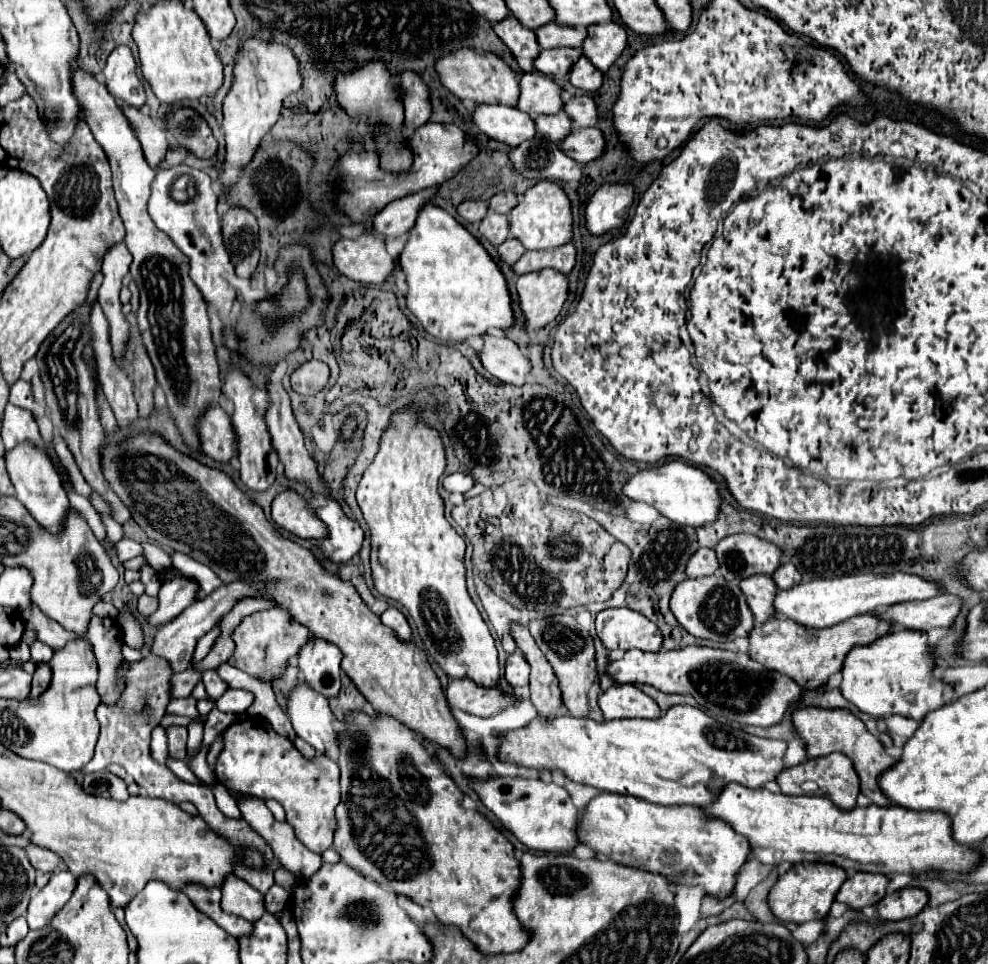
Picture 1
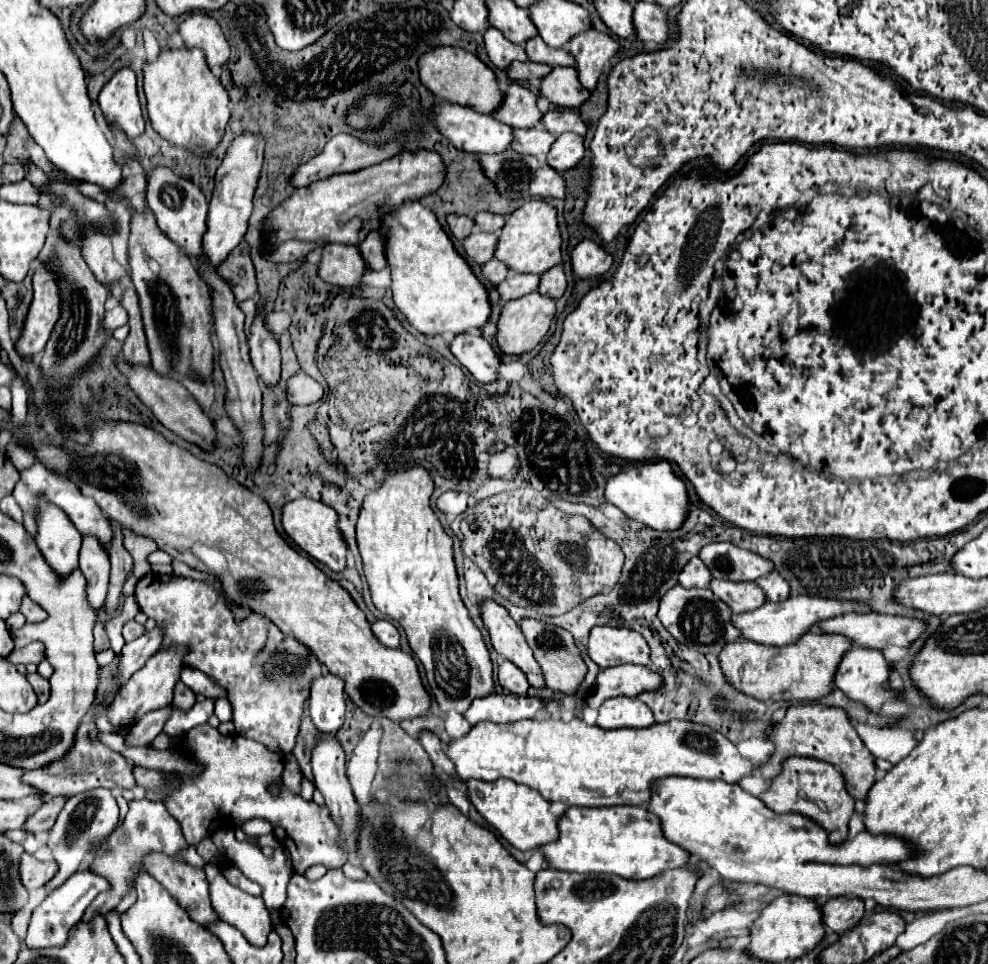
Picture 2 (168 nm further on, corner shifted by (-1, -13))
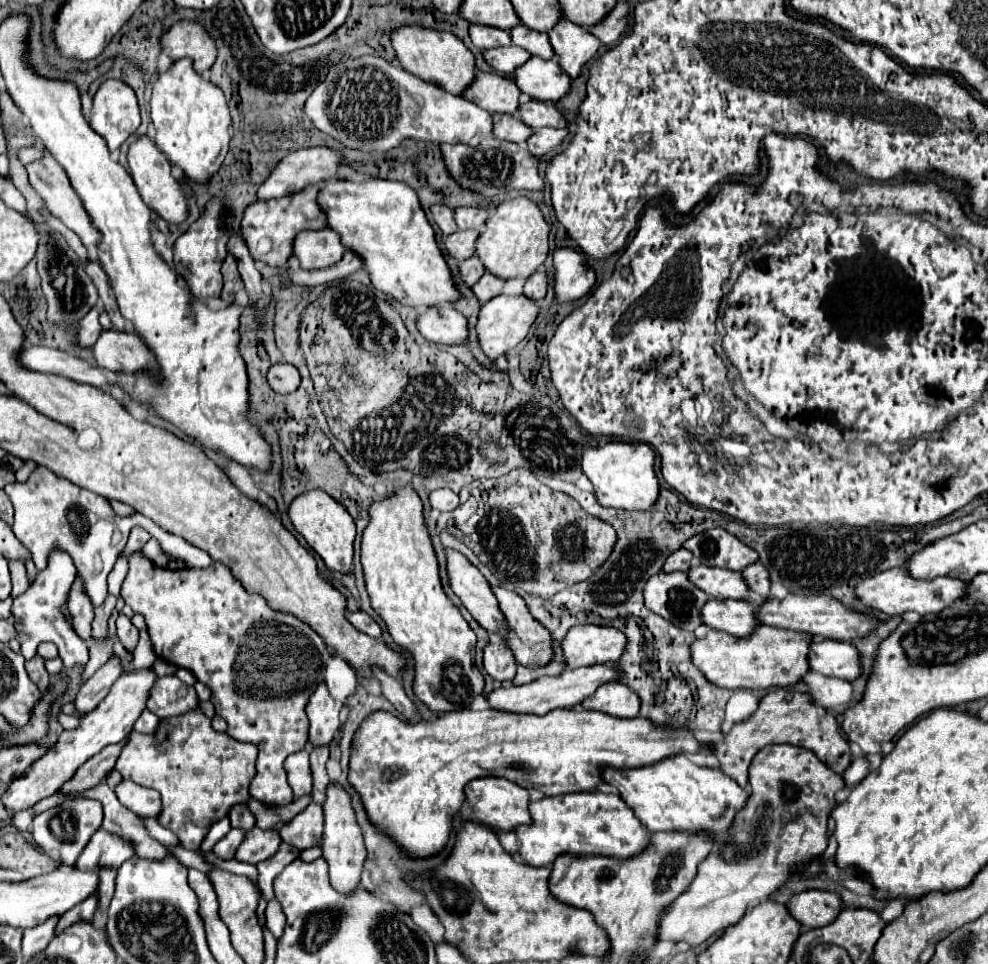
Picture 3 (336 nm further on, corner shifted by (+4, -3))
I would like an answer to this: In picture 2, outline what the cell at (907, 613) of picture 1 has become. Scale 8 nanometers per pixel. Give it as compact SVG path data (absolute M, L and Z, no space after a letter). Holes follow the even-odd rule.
M848 612L848 614L840 614L836 618L828 618L828 620L820 620L816 624L816 628L824 634L842 634L846 636L852 644L862 646L862 648L884 648L890 644L896 646L910 646L922 632L924 632L924 622L914 620L914 618L904 618L904 616L888 616L888 614L876 614L876 612Z

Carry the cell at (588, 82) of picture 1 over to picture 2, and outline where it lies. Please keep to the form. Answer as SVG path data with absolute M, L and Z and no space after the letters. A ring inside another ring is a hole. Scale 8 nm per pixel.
M554 66L550 74L542 76L538 94L544 96L548 102L564 108L580 108L590 96L590 92L580 86L576 70L568 66Z

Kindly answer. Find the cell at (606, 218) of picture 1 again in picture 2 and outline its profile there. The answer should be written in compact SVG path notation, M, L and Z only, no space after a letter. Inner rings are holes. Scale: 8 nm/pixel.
M584 240L572 250L570 262L574 276L586 280L604 274L612 266L612 256L606 254L594 240Z

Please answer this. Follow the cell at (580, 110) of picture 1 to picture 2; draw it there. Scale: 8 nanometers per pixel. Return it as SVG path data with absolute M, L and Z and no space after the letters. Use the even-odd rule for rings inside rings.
M550 110L542 116L542 124L554 136L564 132L574 132L578 136L586 134L586 124L580 120L576 110Z

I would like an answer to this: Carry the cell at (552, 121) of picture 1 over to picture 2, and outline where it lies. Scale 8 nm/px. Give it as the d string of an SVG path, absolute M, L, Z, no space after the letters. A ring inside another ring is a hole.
M536 126L536 128L530 128L530 130L514 130L514 140L510 144L512 150L520 152L520 154L530 154L530 156L544 156L552 142L556 138L552 134L548 134L544 128Z

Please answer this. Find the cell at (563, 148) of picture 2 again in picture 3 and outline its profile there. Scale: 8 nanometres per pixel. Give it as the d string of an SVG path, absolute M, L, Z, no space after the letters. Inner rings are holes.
M543 128L539 132L535 132L527 144L529 144L529 152L535 156L545 156L547 152L551 152L553 148L557 148L559 144L563 144L563 140L567 138L569 130L567 128Z

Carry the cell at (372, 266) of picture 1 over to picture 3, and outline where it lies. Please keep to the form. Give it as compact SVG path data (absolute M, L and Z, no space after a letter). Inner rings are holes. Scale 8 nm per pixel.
M331 228L301 232L293 242L293 254L299 258L303 270L329 268L343 258L343 252L341 236Z

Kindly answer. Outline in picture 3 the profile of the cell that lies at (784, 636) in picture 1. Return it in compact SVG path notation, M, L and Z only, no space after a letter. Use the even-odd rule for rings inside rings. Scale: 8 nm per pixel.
M759 626L749 638L735 638L727 632L707 630L705 636L697 638L691 646L693 664L713 684L729 690L769 690L769 688L791 688L803 680L809 672L807 652L813 636L803 632L791 632L783 628Z

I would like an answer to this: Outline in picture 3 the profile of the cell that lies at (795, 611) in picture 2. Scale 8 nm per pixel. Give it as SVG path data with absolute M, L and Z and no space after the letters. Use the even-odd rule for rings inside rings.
M711 598L701 614L703 614L703 624L715 630L723 630L731 636L751 636L759 624L755 620L755 608L759 608L761 600L715 600Z

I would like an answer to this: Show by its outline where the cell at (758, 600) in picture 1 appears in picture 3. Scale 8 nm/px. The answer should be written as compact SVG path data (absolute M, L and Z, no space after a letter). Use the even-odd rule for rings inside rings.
M693 566L689 570L689 578L697 588L703 588L711 598L733 598L747 600L749 590L741 572L727 572L727 568L711 568L711 566Z

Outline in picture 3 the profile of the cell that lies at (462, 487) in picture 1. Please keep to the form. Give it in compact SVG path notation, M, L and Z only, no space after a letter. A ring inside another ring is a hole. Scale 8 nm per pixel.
M439 488L433 490L429 496L431 508L439 510L439 512L447 512L447 510L455 510L459 504L459 496L451 490L451 488Z

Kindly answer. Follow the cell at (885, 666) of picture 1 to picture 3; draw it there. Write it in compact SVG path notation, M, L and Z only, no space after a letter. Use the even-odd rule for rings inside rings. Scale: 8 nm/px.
M817 640L809 652L811 670L843 680L857 680L861 676L861 654L851 642Z

